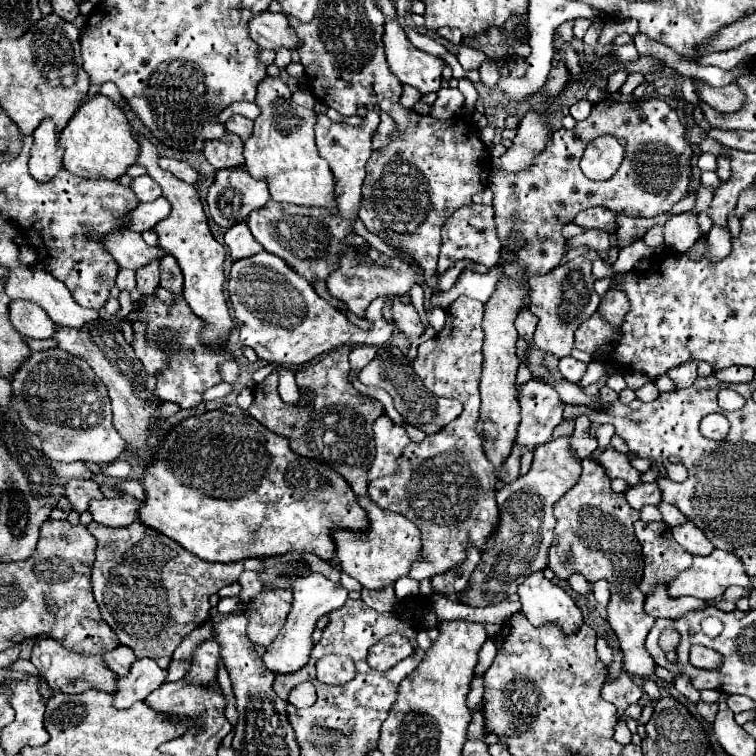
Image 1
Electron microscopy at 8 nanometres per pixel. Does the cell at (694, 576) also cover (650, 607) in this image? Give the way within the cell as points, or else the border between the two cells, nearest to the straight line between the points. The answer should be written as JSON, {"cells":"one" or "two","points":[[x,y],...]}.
{"cells":"two","points":[[666,586],[667,593],[669,594],[670,598],[678,600],[681,599],[682,596],[693,596],[708,602]]}

